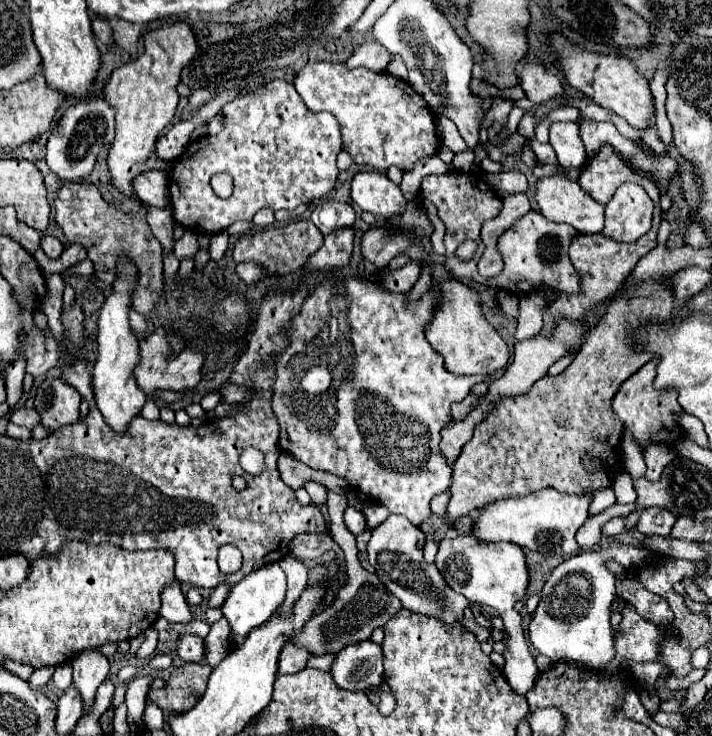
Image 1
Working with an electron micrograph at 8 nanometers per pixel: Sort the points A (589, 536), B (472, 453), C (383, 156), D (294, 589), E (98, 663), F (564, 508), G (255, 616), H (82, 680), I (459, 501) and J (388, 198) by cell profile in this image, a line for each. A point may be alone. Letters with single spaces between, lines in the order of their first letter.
A
B I
C
D
E H
F
G
J

